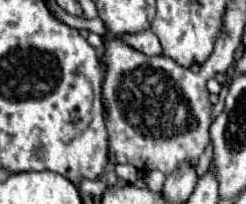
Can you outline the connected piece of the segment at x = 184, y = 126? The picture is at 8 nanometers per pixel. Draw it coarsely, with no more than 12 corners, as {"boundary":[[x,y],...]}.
{"boundary":[[106,41],[110,161],[170,175],[210,141],[206,79]]}

